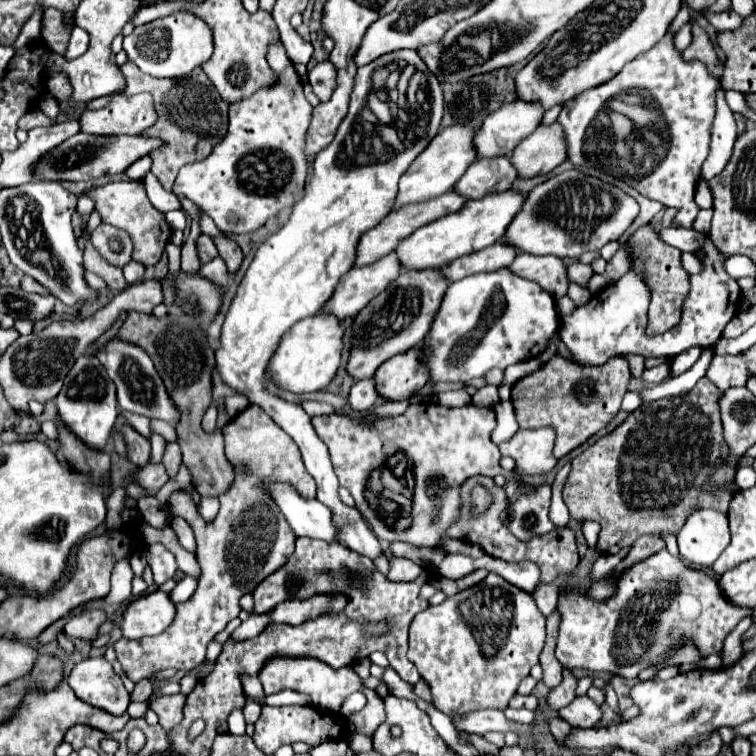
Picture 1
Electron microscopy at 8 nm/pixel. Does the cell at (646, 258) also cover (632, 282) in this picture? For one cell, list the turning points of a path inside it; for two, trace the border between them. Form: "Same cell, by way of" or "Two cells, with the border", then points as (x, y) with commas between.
Two cells, with the border (631, 270), (643, 274), (643, 279), (645, 280), (646, 286), (649, 288), (650, 291), (648, 321), (647, 326), (645, 327), (645, 333), (648, 335)

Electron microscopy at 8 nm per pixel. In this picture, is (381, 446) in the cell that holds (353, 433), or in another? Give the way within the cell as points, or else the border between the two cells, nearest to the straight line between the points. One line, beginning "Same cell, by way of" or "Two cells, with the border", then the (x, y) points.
Same cell, by way of (368, 435)

